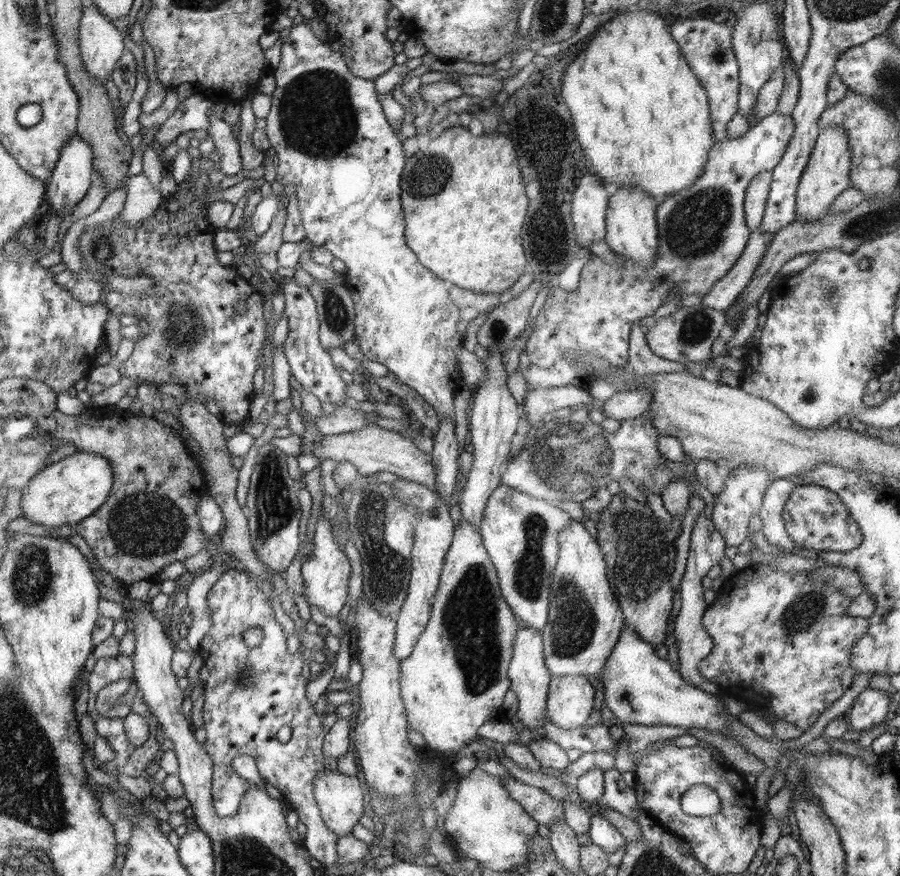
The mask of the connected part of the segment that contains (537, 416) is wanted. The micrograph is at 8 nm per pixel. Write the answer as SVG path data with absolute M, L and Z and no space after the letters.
M585 387L536 388L530 390L523 400L522 411L527 414L527 420L522 422L536 425L543 420L545 414L554 410L571 409L573 406L580 408L591 404L593 400L590 390Z

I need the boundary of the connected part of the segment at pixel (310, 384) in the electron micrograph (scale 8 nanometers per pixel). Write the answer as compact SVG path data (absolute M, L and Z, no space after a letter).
M294 280L283 284L282 289L286 306L284 313L288 317L288 339L283 344L288 370L304 390L314 394L321 402L332 402L338 407L343 407L344 399L348 399L346 395L348 385L337 372L329 352L321 346L320 322L314 297L306 287L297 284Z

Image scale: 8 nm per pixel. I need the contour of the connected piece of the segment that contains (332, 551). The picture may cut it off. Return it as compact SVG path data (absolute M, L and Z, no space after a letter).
M323 511L318 517L314 534L314 548L301 568L303 578L304 597L311 606L318 606L326 616L334 617L346 604L348 594L348 578L350 578L350 560L342 550L338 550L333 532L330 532L328 519L323 517Z

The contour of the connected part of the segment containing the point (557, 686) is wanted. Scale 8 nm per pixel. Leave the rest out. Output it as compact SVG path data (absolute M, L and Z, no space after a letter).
M585 675L551 677L547 696L547 717L558 728L576 728L586 724L594 708L594 686Z

